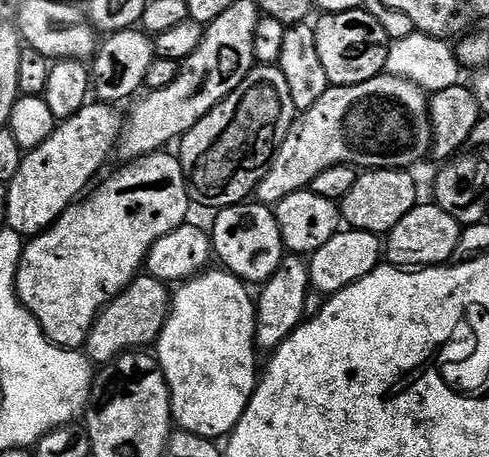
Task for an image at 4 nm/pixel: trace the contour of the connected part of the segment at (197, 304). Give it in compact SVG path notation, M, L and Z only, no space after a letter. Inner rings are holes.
M218 269L219 271L204 270L202 273L194 277L180 282L174 288L175 296L170 296L169 310L166 312L163 327L159 330L159 338L157 340L157 348L159 347L159 356L157 362L159 370L162 371L167 388L171 394L171 418L182 430L193 433L202 439L210 439L212 441L222 440L231 434L231 431L237 425L237 421L241 421L241 417L245 413L245 409L249 405L252 393L255 392L255 384L257 382L257 367L255 371L255 350L257 344L255 342L255 309L257 306L253 295L250 295L248 284L237 276L233 275L226 269Z

